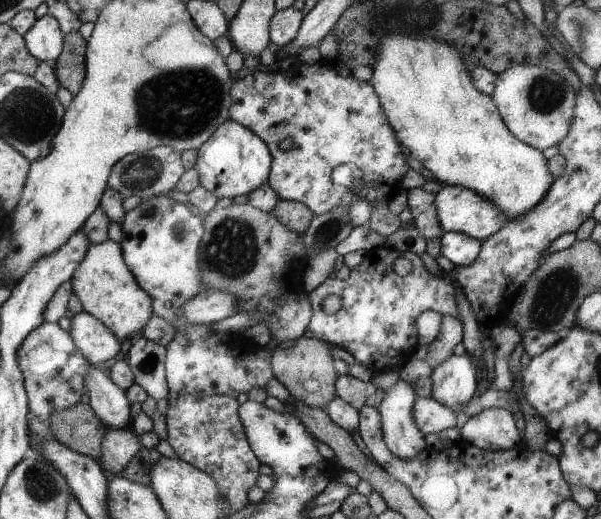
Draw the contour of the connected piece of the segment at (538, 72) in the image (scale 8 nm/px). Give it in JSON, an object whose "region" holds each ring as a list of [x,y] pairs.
{"region":[[[514,65],[494,77],[491,99],[495,101],[505,127],[529,147],[542,152],[557,146],[573,122],[574,89],[548,69],[534,65]]]}

